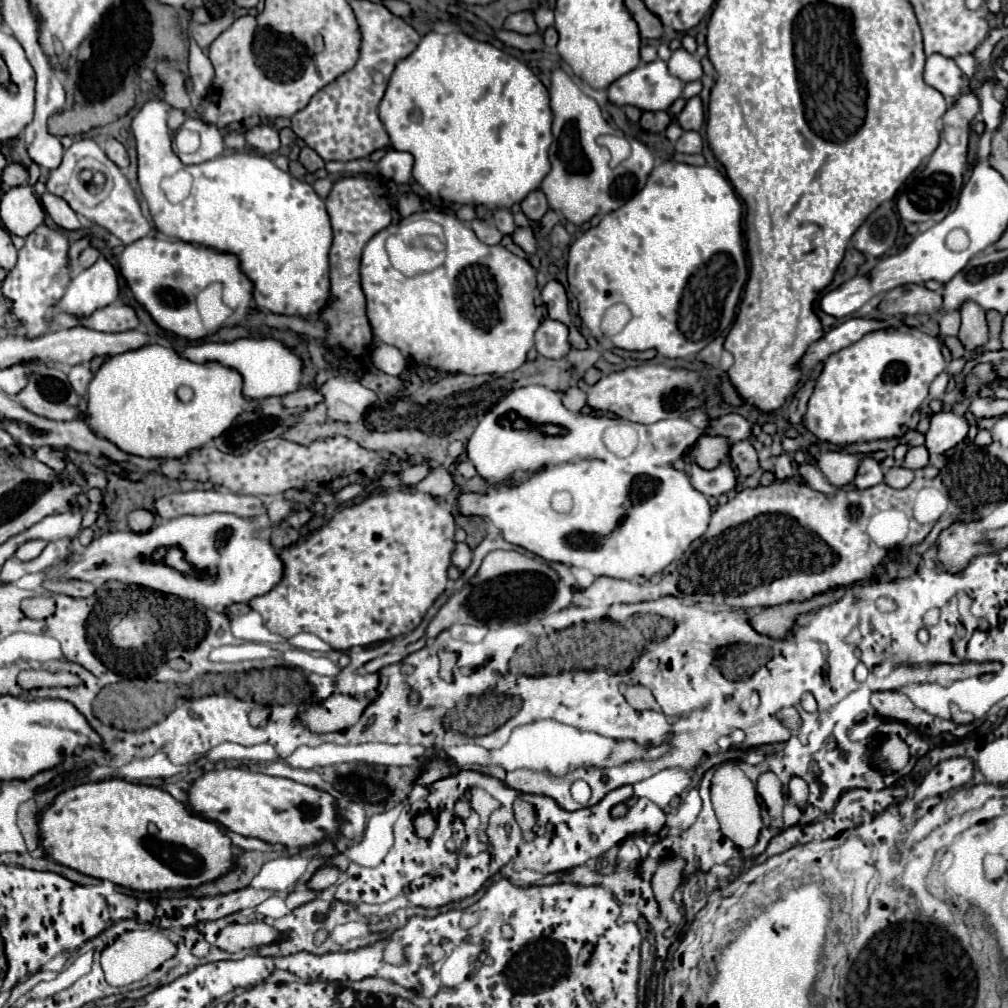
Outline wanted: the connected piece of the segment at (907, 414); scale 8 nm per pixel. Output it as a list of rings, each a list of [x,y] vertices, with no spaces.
[[[898,326],[898,328],[884,328],[862,336],[848,348],[828,356],[824,368],[816,380],[814,392],[808,400],[808,410],[804,414],[806,428],[822,442],[832,444],[850,444],[850,442],[866,442],[866,440],[880,440],[880,438],[894,438],[900,436],[902,426],[912,418],[918,406],[928,396],[930,382],[944,370],[946,362],[940,352],[940,344],[934,336],[912,328],[912,326]]]

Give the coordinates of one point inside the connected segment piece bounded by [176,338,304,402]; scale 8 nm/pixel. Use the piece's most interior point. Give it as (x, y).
(269, 369)

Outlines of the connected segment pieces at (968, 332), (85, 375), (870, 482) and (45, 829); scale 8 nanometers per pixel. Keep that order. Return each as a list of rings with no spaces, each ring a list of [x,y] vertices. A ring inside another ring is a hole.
[[[966,300],[960,308],[962,326],[960,326],[960,342],[966,350],[974,350],[988,342],[988,324],[986,324],[986,310],[980,304]]]
[[[76,364],[70,368],[70,384],[74,388],[74,392],[80,396],[80,398],[86,398],[86,388],[88,388],[88,382],[92,380],[94,372],[90,370],[88,364]]]
[[[870,456],[862,458],[862,464],[860,464],[858,474],[854,478],[854,486],[856,488],[872,488],[880,482],[884,482],[884,470],[882,470],[880,462]]]
[[[120,778],[86,782],[60,792],[38,816],[38,830],[38,846],[48,858],[138,892],[200,886],[216,880],[232,864],[232,842],[216,822],[192,814],[162,788]],[[148,824],[156,824],[158,832],[150,834]]]

